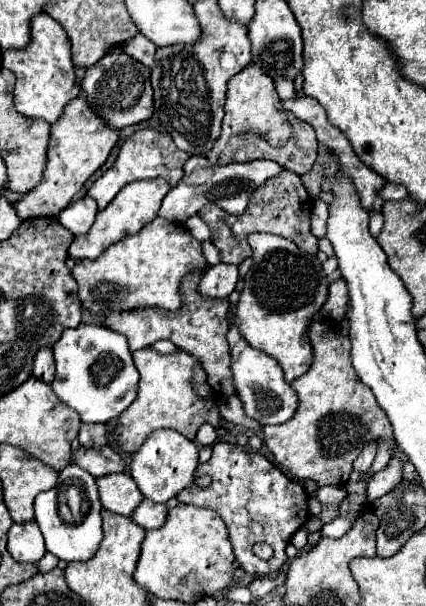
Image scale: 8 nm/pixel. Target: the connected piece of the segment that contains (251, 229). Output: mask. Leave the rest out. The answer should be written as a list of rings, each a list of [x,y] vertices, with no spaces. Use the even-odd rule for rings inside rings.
[[[285,171],[285,175],[279,175],[275,179],[267,179],[255,193],[253,199],[249,199],[249,207],[243,215],[219,215],[219,207],[213,203],[207,203],[199,215],[201,219],[213,229],[215,239],[213,243],[221,249],[221,261],[239,265],[243,259],[251,257],[251,245],[247,243],[247,235],[251,233],[273,233],[279,237],[285,237],[293,241],[301,251],[315,255],[317,253],[317,237],[309,229],[309,215],[311,215],[313,199],[309,197],[301,177],[297,173]]]

